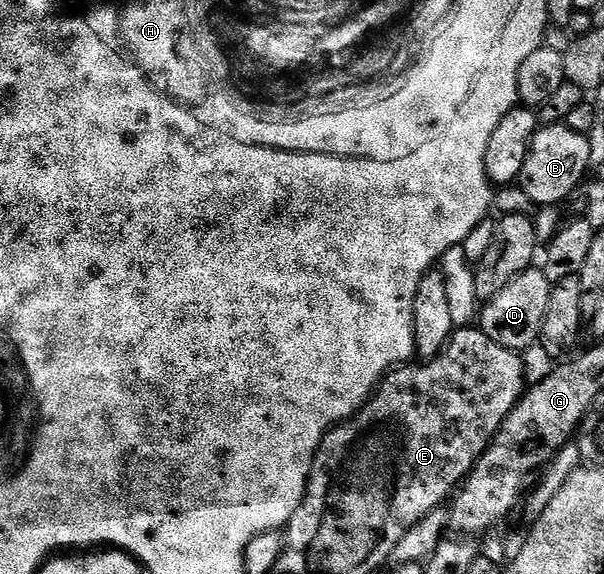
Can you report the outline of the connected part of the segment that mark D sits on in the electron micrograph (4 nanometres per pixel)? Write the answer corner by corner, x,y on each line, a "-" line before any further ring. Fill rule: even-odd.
529,269
523,271
519,277
510,283
492,300
483,304
484,312
480,315
478,326
481,331
486,333
486,337
490,337
490,341
498,341
498,345
502,345
511,351
527,352
527,347
536,347
540,341
542,333
542,321
546,321
546,309
550,309
550,293
552,292
553,283
549,281
543,270

